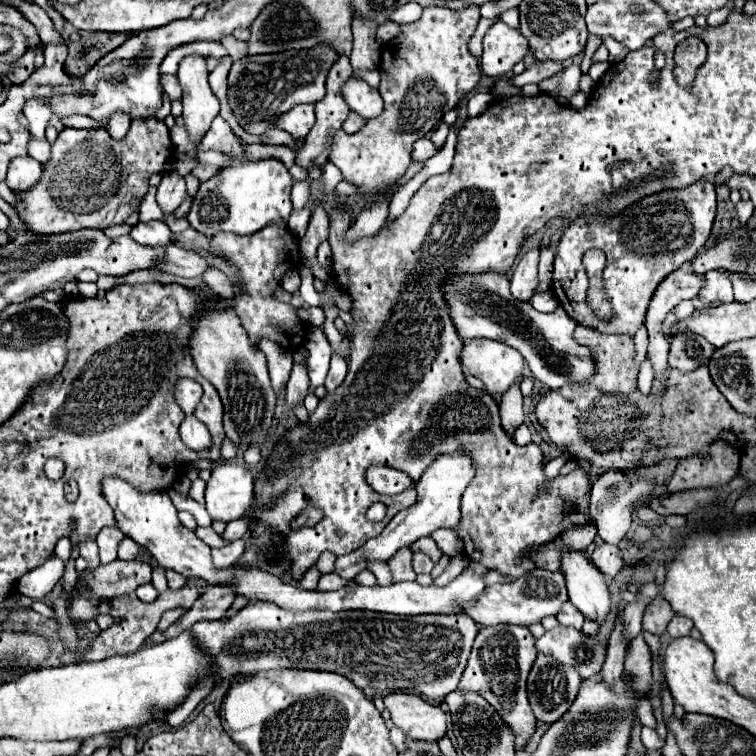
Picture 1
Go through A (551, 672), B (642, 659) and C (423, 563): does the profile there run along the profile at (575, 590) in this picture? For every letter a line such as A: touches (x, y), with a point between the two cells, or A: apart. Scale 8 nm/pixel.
A: apart
B: apart
C: apart

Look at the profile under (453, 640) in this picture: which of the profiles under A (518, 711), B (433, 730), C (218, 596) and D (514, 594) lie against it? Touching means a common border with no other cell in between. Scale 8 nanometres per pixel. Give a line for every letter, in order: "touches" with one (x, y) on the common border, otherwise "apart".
A: touches (467, 659)
B: touches (410, 692)
C: touches (205, 620)
D: touches (470, 617)

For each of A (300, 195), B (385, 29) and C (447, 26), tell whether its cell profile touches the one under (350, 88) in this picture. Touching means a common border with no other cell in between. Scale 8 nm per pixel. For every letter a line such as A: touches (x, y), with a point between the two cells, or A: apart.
A: apart
B: apart
C: touches (383, 105)

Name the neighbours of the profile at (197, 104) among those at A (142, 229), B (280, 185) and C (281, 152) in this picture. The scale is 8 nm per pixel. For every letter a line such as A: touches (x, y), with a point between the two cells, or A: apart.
A: apart
B: touches (209, 127)
C: apart

